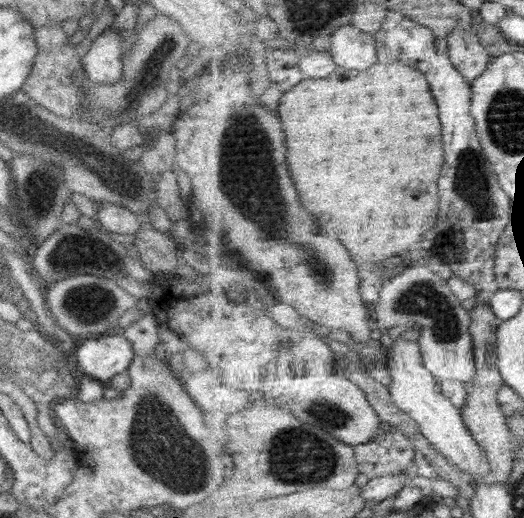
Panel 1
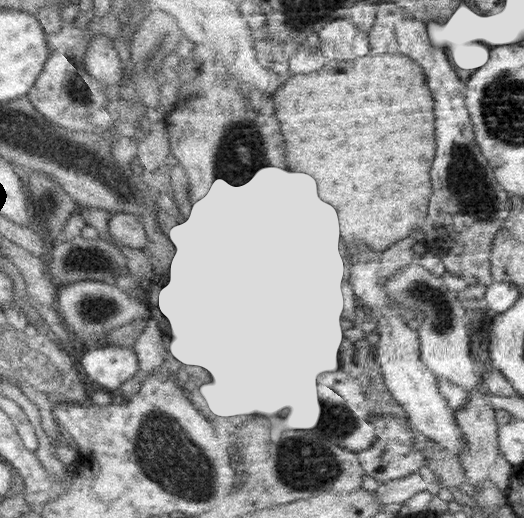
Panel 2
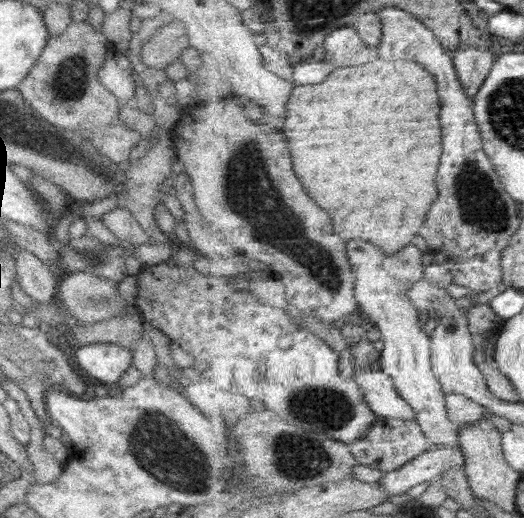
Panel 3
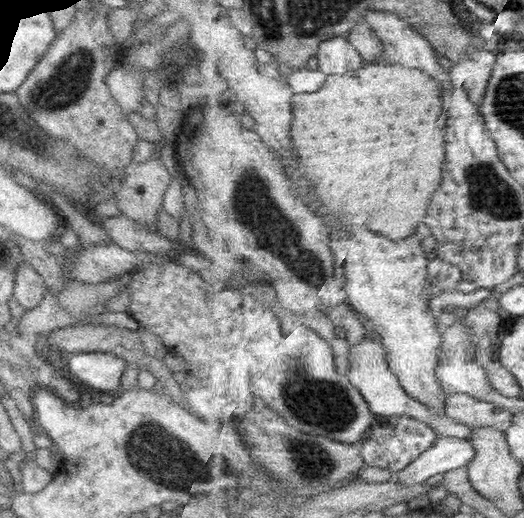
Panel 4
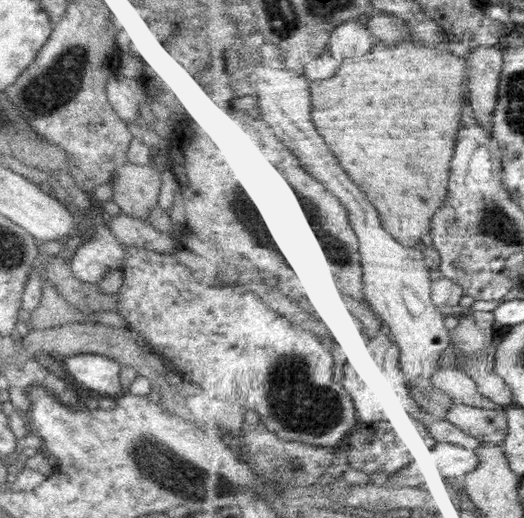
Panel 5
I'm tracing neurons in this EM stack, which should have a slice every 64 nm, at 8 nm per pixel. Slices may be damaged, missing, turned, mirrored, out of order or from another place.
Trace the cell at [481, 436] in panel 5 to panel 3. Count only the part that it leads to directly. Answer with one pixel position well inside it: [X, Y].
[465, 412]

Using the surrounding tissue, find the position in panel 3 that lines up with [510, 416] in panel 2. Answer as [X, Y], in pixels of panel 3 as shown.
[516, 423]

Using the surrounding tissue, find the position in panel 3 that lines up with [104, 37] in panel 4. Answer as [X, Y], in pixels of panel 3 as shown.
[103, 36]

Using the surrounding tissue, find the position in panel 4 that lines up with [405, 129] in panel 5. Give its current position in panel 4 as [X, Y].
[390, 138]

